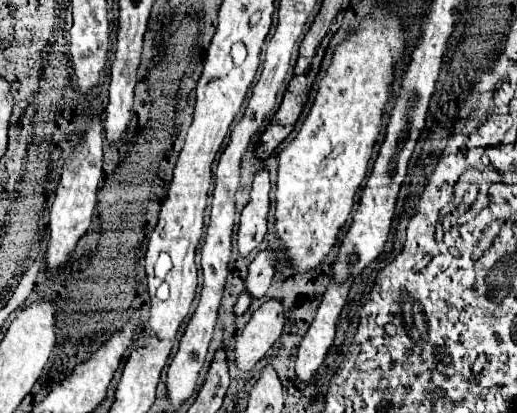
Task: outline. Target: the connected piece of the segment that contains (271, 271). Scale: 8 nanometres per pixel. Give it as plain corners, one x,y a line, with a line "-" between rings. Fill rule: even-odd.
267,247
267,249
261,249
261,251
257,253
257,257
251,261
245,287
247,287
247,291
249,291
255,299
257,299
257,297
265,297
265,293
267,293
271,281
273,281
273,275
275,275
277,255
279,255
277,249

